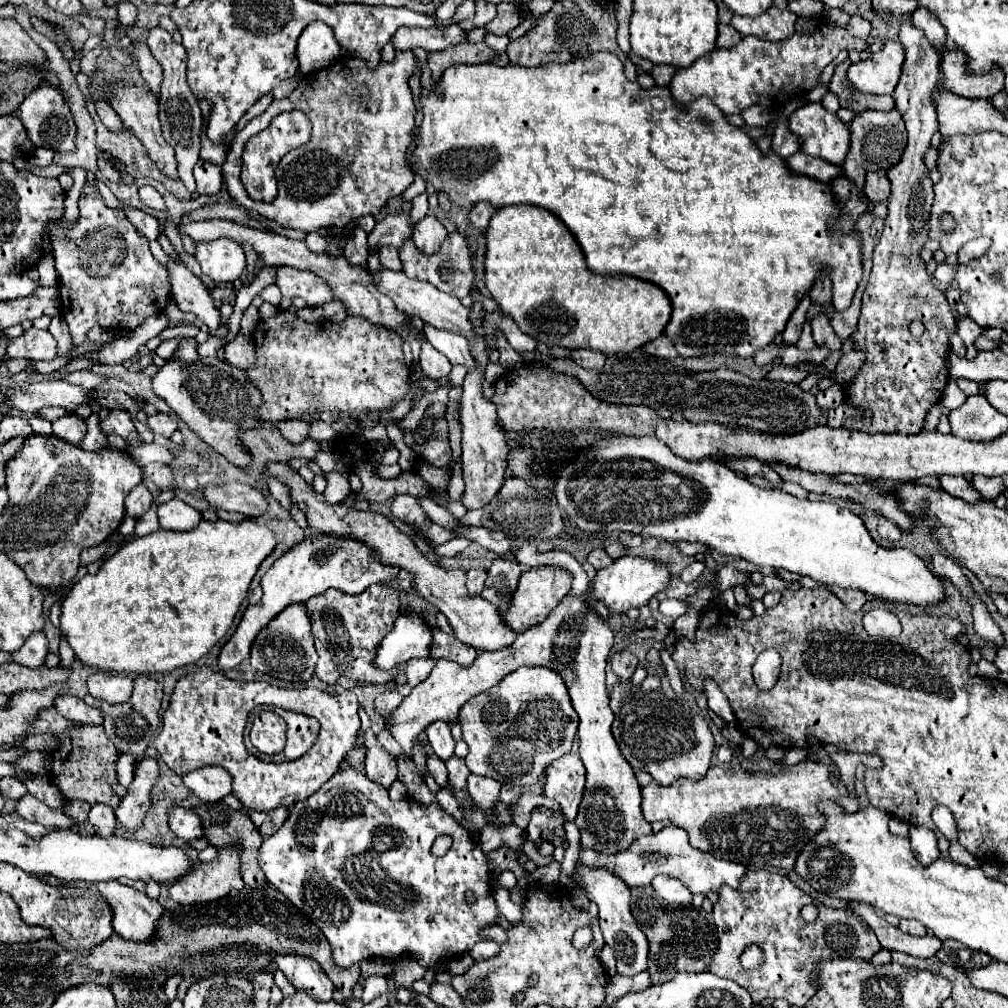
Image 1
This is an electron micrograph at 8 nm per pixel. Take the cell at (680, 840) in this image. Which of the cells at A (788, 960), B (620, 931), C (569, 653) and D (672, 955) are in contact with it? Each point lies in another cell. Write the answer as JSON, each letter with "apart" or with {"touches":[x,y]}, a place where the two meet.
{"A":{"touches":[730,885]},"B":{"touches":[606,870]},"C":{"touches":[616,851]},"D":{"touches":[640,885]}}

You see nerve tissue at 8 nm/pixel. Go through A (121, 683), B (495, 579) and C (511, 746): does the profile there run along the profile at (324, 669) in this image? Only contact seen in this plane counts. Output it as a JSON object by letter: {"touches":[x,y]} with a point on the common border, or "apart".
{"A":"apart","B":"apart","C":"apart"}

